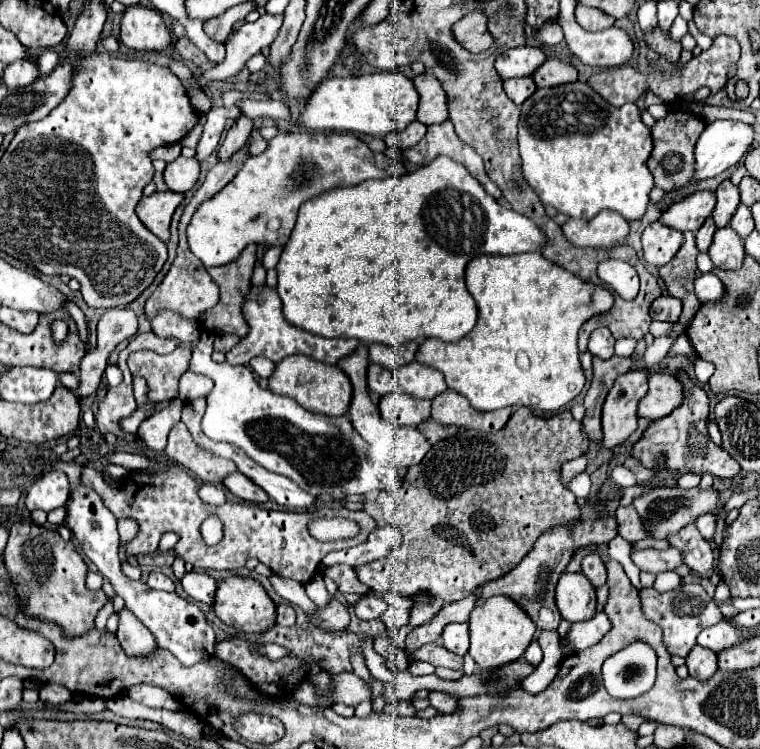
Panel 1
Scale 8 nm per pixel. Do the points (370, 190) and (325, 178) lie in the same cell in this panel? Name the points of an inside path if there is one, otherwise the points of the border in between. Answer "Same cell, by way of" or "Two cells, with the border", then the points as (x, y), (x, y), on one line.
Two cells, with the border (283, 246), (288, 242), (297, 221), (298, 211), (306, 201), (336, 187), (351, 187), (352, 185), (359, 185), (362, 181), (385, 179), (398, 173)

